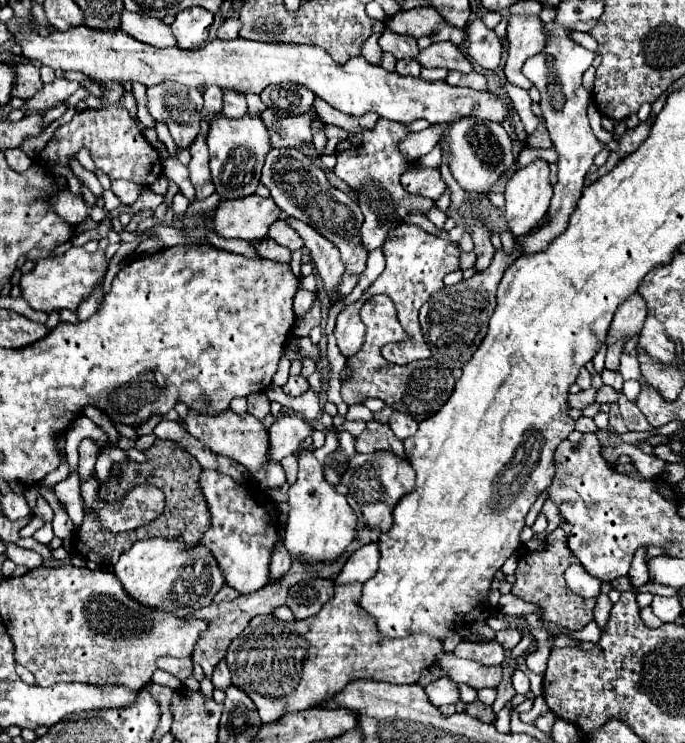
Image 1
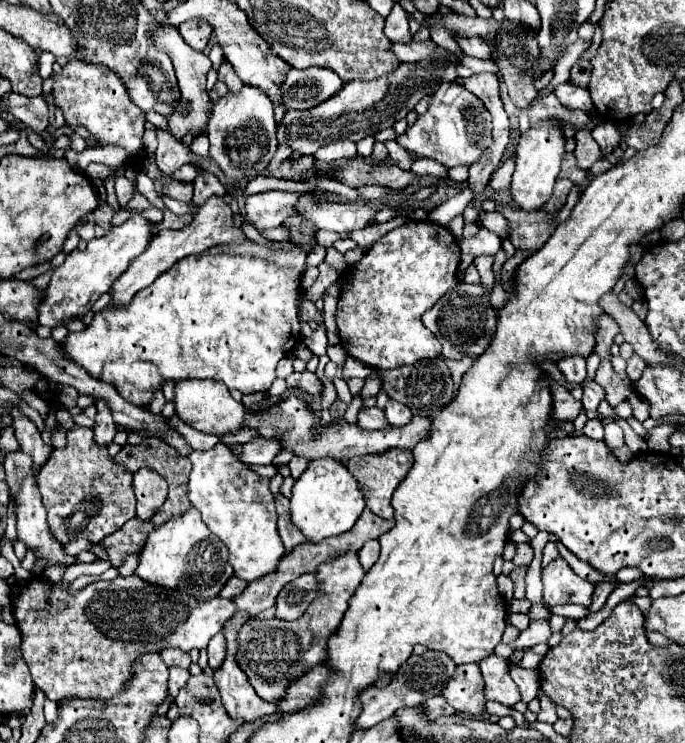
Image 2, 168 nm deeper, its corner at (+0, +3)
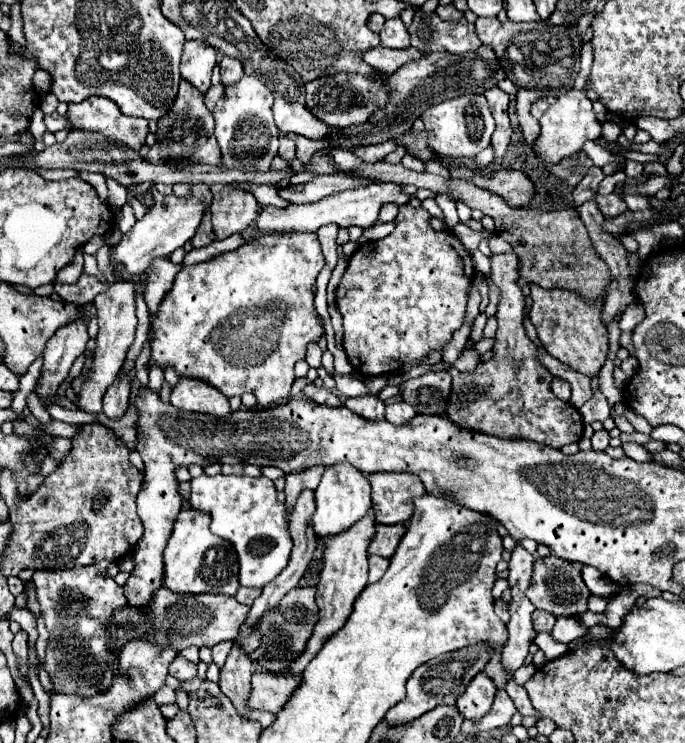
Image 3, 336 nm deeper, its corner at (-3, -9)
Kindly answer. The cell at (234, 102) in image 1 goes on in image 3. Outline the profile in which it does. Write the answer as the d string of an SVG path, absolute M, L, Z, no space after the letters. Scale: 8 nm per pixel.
M224 56L218 66L220 66L220 78L222 78L224 86L232 86L232 84L236 84L236 80L240 80L244 76L240 60Z

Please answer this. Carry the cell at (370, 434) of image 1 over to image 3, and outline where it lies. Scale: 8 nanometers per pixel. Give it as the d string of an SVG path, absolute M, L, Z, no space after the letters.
M356 396L346 400L346 408L366 420L384 420L384 402L378 396Z

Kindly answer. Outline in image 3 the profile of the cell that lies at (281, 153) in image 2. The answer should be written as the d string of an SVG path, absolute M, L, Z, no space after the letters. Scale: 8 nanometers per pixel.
M280 134L280 150L278 150L278 156L284 158L288 162L288 166L292 164L292 160L296 160L296 144L294 144L294 140L286 138L284 134Z

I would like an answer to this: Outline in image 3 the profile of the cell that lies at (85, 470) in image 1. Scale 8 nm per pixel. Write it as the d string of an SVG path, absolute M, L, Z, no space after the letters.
M116 378L114 384L108 388L108 392L104 394L104 408L102 412L112 418L112 420L120 420L128 408L128 396L130 396L130 384L128 378Z

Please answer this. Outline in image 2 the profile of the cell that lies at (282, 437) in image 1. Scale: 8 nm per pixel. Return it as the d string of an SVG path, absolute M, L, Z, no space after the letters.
M253 438L243 446L239 460L243 460L245 464L271 464L277 454L279 454L279 448L277 444L273 444L273 440Z

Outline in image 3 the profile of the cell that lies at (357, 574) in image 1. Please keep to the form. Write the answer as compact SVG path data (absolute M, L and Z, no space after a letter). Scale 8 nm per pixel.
M370 556L370 572L368 572L370 576L368 576L368 582L378 582L384 576L386 568L388 568L388 560L386 558Z

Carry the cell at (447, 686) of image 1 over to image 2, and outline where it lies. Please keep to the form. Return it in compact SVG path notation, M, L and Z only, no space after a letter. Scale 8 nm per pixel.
M477 664L457 666L453 680L443 688L445 700L463 716L477 718L485 712L485 682Z

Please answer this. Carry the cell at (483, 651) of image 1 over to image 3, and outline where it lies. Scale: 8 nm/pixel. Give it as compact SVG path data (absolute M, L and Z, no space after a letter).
M572 616L572 618L558 618L554 628L552 628L552 638L554 642L562 642L562 644L568 644L570 640L578 638L578 636L584 636L586 628L578 624L578 620Z

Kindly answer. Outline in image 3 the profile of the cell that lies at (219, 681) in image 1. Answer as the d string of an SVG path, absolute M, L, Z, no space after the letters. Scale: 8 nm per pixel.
M220 642L220 644L216 644L216 646L212 648L212 658L214 658L214 664L216 664L218 668L224 666L224 660L226 660L230 648L232 648L232 642Z

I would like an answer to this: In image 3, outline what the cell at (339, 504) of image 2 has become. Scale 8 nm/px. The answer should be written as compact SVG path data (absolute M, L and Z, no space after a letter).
M350 464L328 466L314 494L316 494L316 510L312 514L312 528L316 536L336 536L338 532L352 528L352 524L356 524L356 520L368 514L372 506L372 488L366 480L366 474L352 468Z

